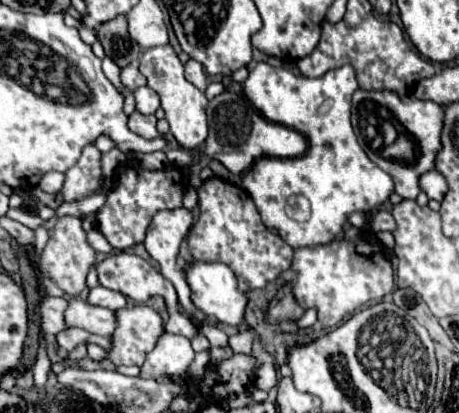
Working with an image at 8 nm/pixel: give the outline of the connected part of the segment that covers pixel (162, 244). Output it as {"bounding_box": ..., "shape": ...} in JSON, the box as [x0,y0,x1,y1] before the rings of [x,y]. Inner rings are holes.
{"bounding_box":[145,208,207,325],"shape":[[[177,208],[177,210],[161,210],[155,214],[153,222],[149,224],[149,230],[147,230],[147,238],[145,238],[145,248],[147,252],[161,264],[161,274],[167,278],[175,287],[178,299],[183,306],[184,310],[194,319],[197,325],[202,325],[203,320],[207,317],[206,314],[191,301],[191,290],[184,278],[184,276],[177,271],[177,254],[179,254],[179,244],[183,242],[183,238],[187,236],[189,228],[191,228],[191,222],[193,222],[193,214],[185,208]]]}

